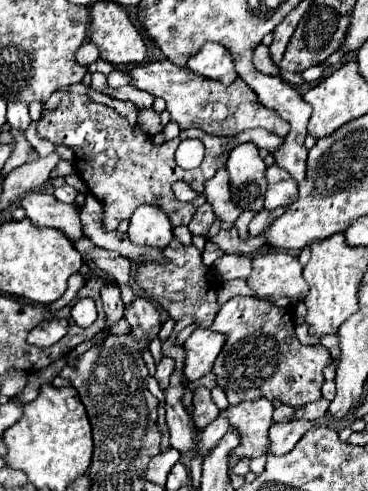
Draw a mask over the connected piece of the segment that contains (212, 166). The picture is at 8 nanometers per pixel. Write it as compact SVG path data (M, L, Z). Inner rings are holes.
M67 92L63 94L61 106L53 112L43 112L37 134L43 140L53 142L55 146L63 144L75 152L75 170L91 190L91 194L103 204L103 224L107 228L117 228L121 220L129 220L135 208L143 204L155 204L161 208L173 226L187 226L195 214L195 210L205 204L203 196L203 184L213 178L217 168L225 166L227 154L225 146L233 138L217 138L217 136L205 136L201 130L183 130L175 140L155 146L151 136L145 134L139 126L131 128L129 122L117 114L113 108L105 104L95 104L87 96ZM187 138L199 138L205 146L205 160L195 170L183 170L175 164L175 150L181 140ZM177 180L185 180L191 184L191 188L197 192L197 198L189 204L179 202L173 196L171 186Z

